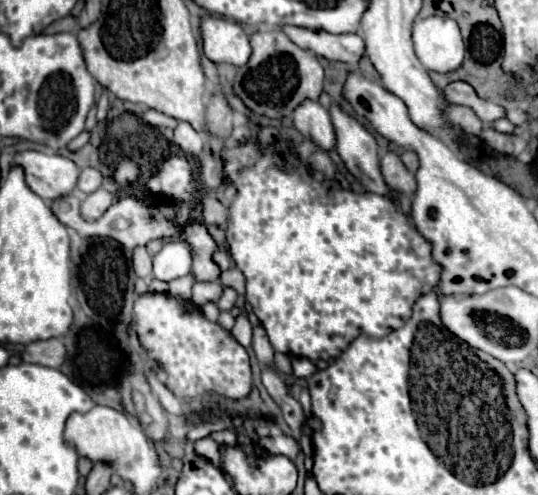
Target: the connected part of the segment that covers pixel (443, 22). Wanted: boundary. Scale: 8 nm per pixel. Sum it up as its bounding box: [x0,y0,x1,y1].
[414,16,464,72]

